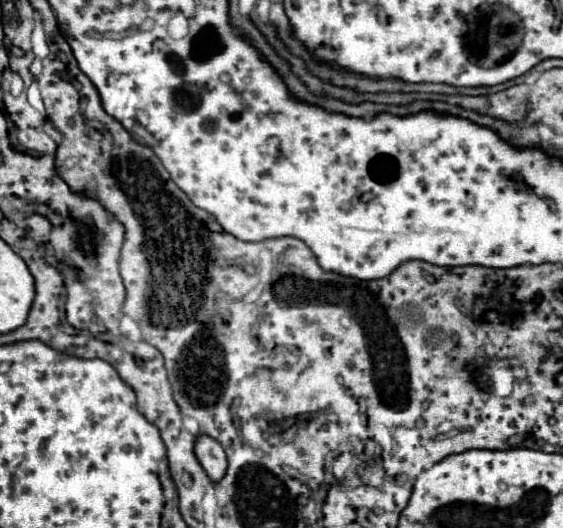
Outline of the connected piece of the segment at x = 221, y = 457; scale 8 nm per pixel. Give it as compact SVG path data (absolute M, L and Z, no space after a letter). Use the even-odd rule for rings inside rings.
M199 436L195 450L197 450L197 460L201 462L209 478L213 482L219 482L227 472L227 458L223 446L209 436Z

